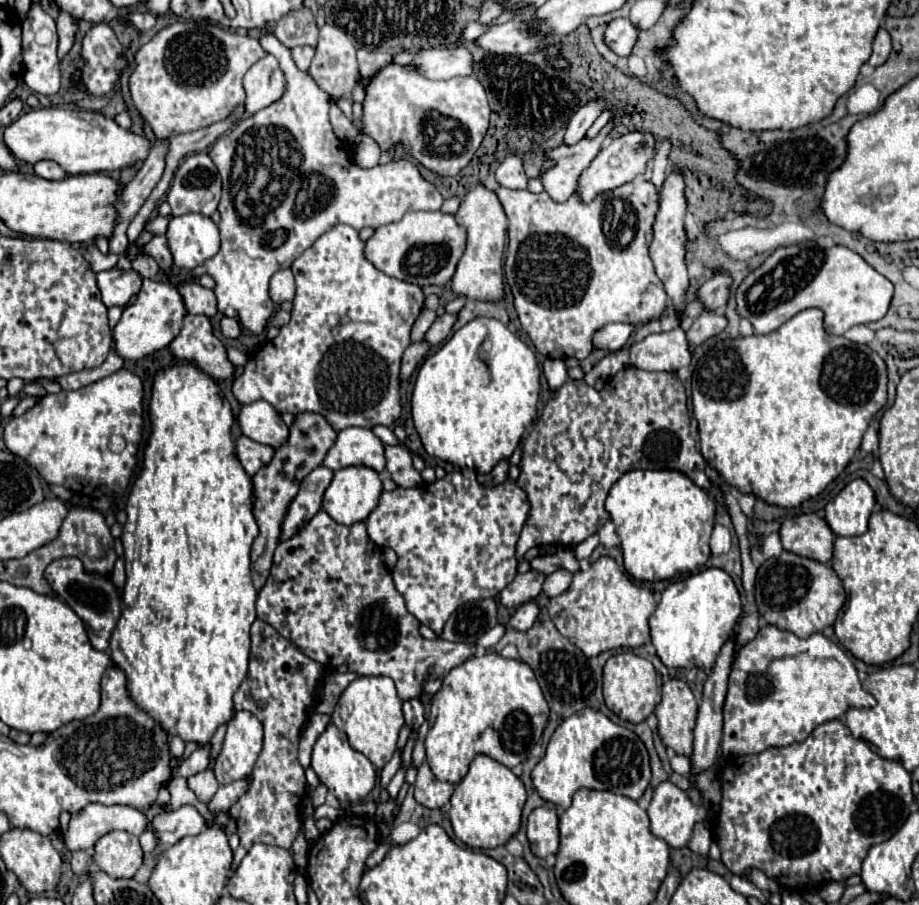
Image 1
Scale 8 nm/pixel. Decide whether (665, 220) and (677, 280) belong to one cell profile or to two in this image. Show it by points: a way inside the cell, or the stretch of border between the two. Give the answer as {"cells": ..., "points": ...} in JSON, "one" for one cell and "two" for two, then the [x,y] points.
{"cells":"one","points":[[670,250]]}

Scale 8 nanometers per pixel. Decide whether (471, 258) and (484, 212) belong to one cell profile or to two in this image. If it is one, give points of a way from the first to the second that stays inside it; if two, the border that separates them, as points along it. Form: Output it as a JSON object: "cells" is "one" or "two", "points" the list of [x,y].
{"cells":"one","points":[[475,234]]}

